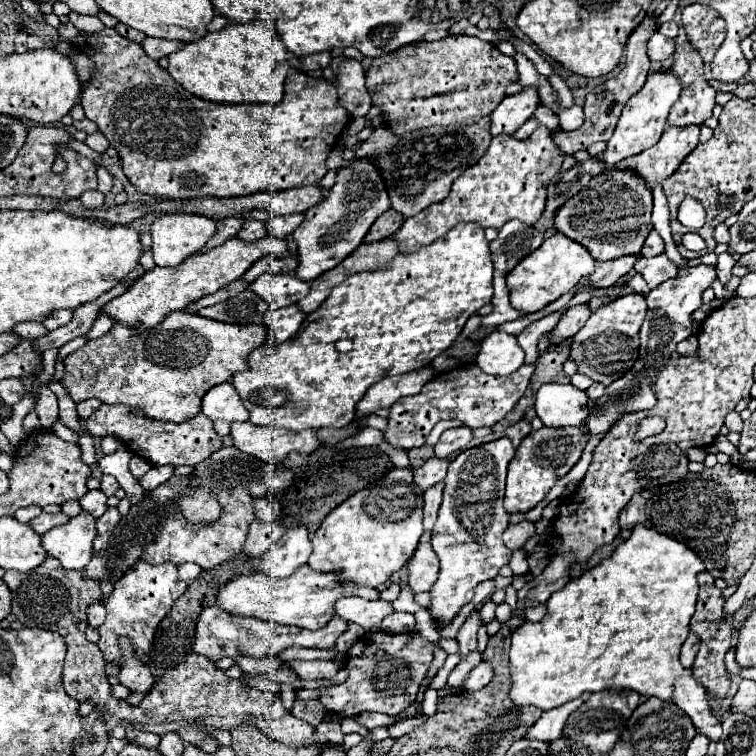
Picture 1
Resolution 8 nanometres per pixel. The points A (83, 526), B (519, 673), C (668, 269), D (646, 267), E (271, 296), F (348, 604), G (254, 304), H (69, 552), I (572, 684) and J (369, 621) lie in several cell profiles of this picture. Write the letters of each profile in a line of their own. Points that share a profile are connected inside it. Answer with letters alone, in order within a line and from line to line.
A H
B I
C D
E
F J
G

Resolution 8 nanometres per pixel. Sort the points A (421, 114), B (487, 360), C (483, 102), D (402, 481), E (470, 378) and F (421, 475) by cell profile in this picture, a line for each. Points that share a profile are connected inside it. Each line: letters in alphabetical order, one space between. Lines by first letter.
A C
B
D
E
F

